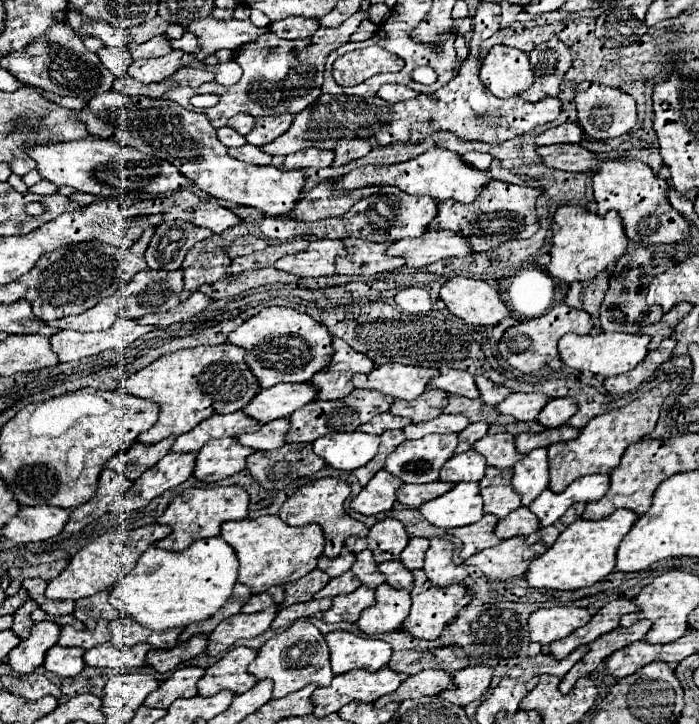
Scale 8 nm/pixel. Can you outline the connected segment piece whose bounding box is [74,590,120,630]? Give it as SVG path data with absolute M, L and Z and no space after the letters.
M108 590L94 594L90 598L82 598L76 602L74 608L74 618L82 620L86 624L86 630L92 630L96 626L96 618L104 620L118 620L120 612L108 602Z

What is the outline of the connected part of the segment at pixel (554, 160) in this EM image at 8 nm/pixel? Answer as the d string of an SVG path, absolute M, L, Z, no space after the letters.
M552 144L538 146L536 150L542 156L542 162L550 168L564 172L588 172L598 166L594 152L582 148L580 144Z

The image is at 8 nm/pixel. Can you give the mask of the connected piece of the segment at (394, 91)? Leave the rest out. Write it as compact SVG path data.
M384 84L380 90L378 90L378 96L382 100L388 100L392 104L396 102L402 102L402 100L410 100L410 98L416 98L418 92L404 86L404 84Z

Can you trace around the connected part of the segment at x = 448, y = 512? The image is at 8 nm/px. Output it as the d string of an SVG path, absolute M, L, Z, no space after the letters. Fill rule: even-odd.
M460 482L450 492L422 504L418 510L432 526L444 530L474 524L484 516L476 482Z

